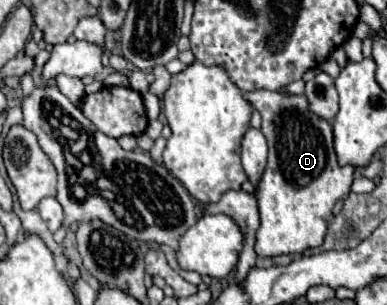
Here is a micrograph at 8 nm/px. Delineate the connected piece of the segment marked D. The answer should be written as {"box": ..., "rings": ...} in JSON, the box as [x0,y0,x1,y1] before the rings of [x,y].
{"box":[248,91,354,257],"rings":[[[250,91],[248,101],[262,115],[262,133],[268,141],[268,167],[258,185],[260,229],[256,233],[258,257],[282,253],[300,255],[308,247],[318,247],[326,235],[326,217],[336,201],[350,193],[354,179],[352,165],[340,165],[334,153],[332,127],[326,119],[312,115],[308,97],[286,91]]]}

